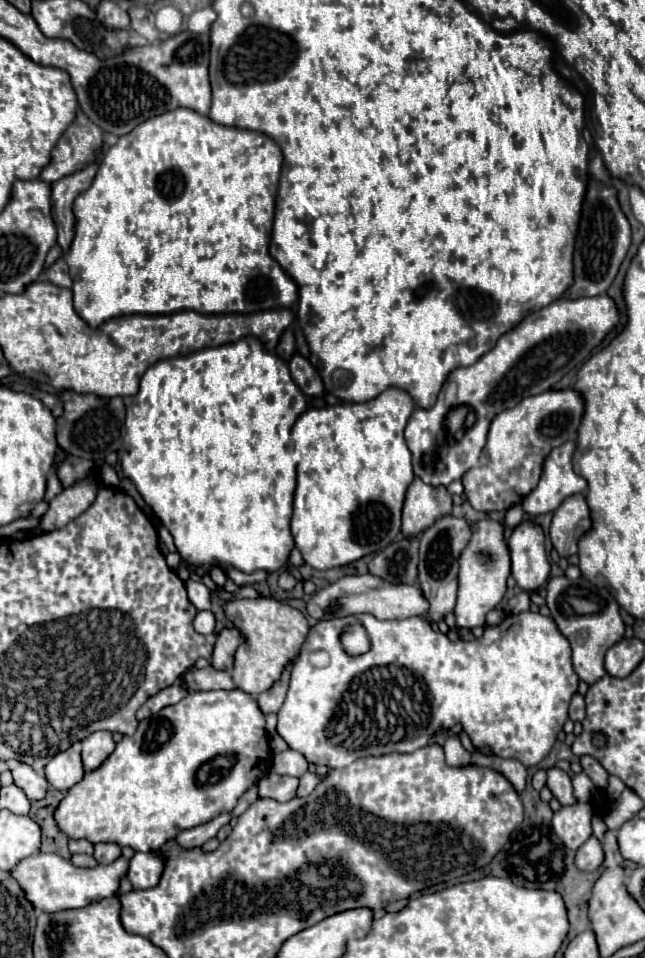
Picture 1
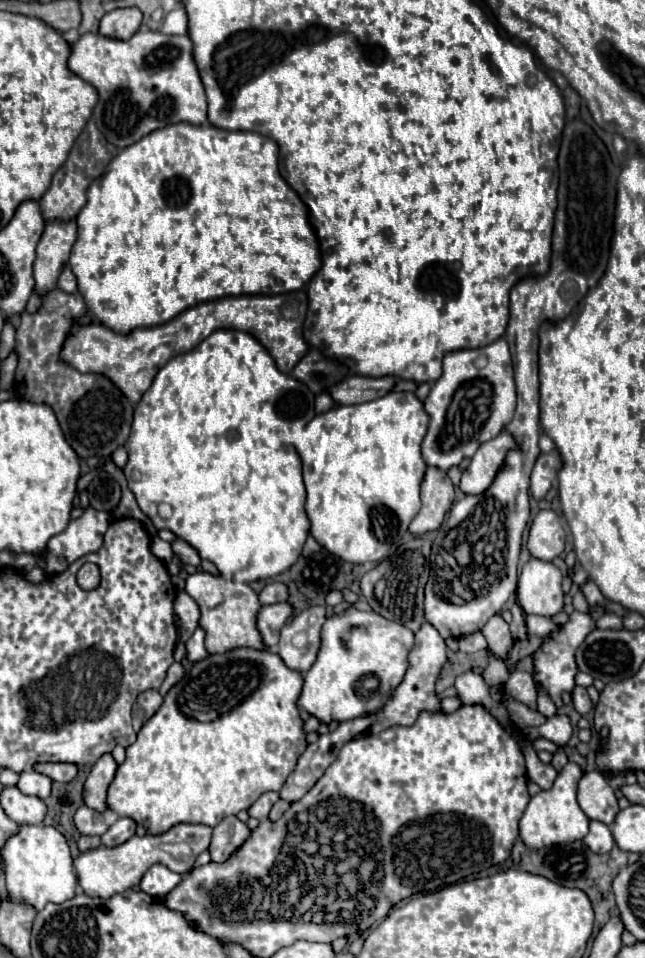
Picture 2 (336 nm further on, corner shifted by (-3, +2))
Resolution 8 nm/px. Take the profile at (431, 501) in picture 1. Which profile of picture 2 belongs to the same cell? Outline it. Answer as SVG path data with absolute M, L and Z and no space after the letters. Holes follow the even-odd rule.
M427 468L425 480L421 484L421 510L413 518L409 532L425 534L433 532L441 526L447 510L451 508L455 498L455 488L447 476L447 472L439 468Z

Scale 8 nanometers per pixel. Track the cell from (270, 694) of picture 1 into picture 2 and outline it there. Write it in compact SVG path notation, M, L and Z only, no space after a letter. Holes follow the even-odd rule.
M311 606L295 614L281 628L277 654L289 668L307 672L313 666L319 652L319 632L325 618L325 606Z

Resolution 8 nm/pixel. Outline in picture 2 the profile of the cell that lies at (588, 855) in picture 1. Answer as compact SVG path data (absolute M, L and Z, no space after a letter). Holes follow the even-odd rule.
M591 820L591 822L589 822L589 832L587 832L587 836L583 838L583 842L585 842L585 846L589 846L595 854L605 854L605 852L609 852L609 850L613 848L613 844L615 844L609 826L603 824L603 822L597 822L597 820Z

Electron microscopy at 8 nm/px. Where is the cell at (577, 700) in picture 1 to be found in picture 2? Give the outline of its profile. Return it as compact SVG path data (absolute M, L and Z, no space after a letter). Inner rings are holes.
M577 686L577 688L573 690L573 706L575 706L575 710L577 710L581 716L585 716L585 714L593 708L591 698L589 698L589 694L587 694L585 688Z

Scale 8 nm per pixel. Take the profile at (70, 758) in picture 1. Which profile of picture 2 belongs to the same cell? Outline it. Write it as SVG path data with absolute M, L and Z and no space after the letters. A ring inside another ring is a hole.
M35 764L33 766L37 772L41 772L41 774L45 774L45 776L49 776L51 780L55 780L55 782L71 782L75 776L77 776L77 766L75 764Z

